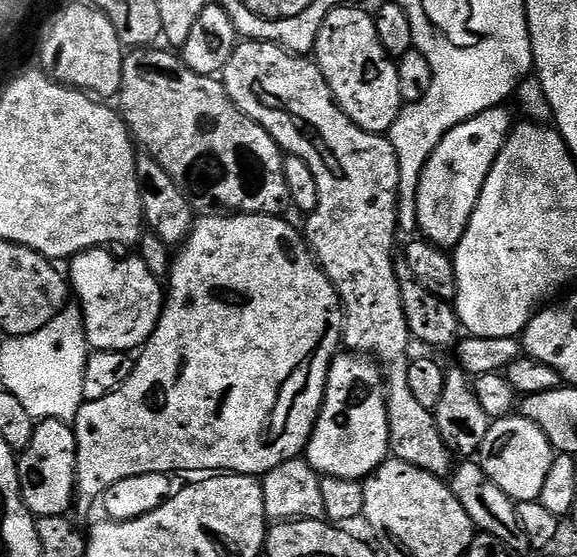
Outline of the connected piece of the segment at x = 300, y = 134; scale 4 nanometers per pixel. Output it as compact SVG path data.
M240 41L223 65L221 81L229 100L233 100L238 110L245 112L249 120L261 124L261 128L273 136L280 150L301 156L317 179L317 206L312 214L306 215L305 241L339 297L343 311L342 345L360 356L370 356L381 367L387 396L390 453L405 464L413 464L430 474L446 475L453 466L453 451L435 427L433 411L425 408L425 404L417 404L409 389L407 345L412 345L413 339L395 275L395 234L399 230L399 209L395 205L399 199L399 173L397 152L393 152L390 137L370 134L353 124L336 104L318 64L310 57L292 54L276 42Z

